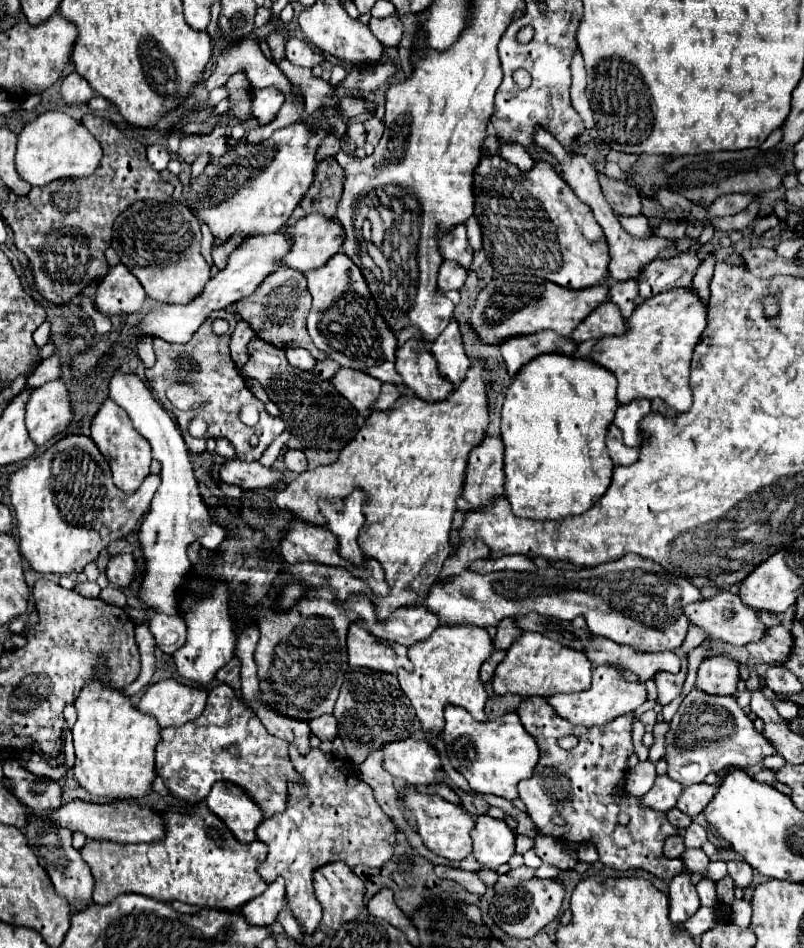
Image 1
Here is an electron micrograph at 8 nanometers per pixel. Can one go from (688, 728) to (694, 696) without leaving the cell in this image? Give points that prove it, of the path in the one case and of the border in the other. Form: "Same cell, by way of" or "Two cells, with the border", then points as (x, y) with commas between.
Same cell, by way of (693, 722), (696, 706)

